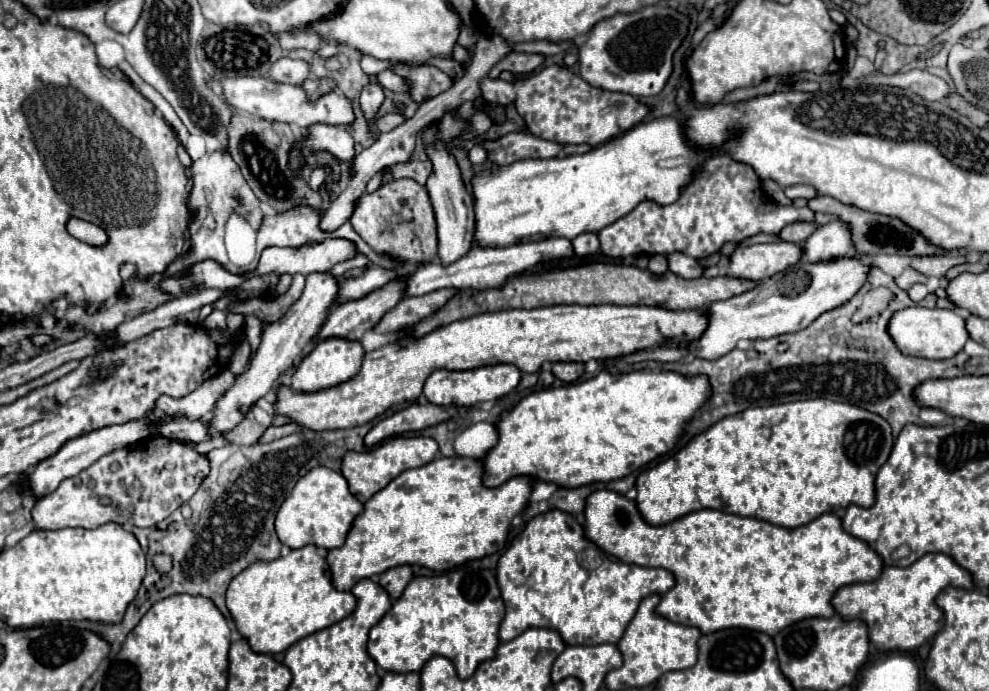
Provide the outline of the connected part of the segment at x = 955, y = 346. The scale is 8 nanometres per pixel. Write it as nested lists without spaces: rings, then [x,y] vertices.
[[[906,307],[892,315],[886,327],[890,339],[900,349],[902,355],[914,355],[924,359],[948,359],[962,351],[964,343],[970,339],[964,329],[964,319],[956,315],[952,309],[928,309],[928,307]]]

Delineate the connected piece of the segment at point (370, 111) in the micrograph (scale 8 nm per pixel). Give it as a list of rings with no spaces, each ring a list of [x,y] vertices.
[[[368,83],[368,85],[362,89],[362,95],[360,95],[360,105],[362,105],[362,111],[364,111],[366,119],[368,119],[370,129],[374,129],[372,119],[376,117],[376,111],[378,111],[378,107],[382,105],[382,101],[384,101],[382,85],[378,85],[378,83]]]

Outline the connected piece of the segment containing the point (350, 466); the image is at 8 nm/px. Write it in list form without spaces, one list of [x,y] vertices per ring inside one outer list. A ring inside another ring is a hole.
[[[392,437],[372,449],[366,449],[362,453],[346,453],[342,463],[342,475],[346,477],[350,485],[350,493],[366,503],[374,493],[384,489],[394,477],[398,477],[406,469],[422,467],[430,463],[438,455],[438,443],[432,437]]]

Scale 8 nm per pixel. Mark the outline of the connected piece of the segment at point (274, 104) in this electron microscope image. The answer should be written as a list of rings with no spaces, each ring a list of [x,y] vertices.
[[[220,77],[216,79],[216,89],[222,89],[222,97],[228,105],[232,105],[236,111],[262,117],[268,121],[284,121],[284,123],[296,123],[300,127],[308,127],[312,123],[330,123],[330,125],[348,125],[354,121],[352,103],[342,93],[330,91],[316,101],[308,99],[304,89],[298,85],[280,85],[274,81],[268,81],[266,77]]]

